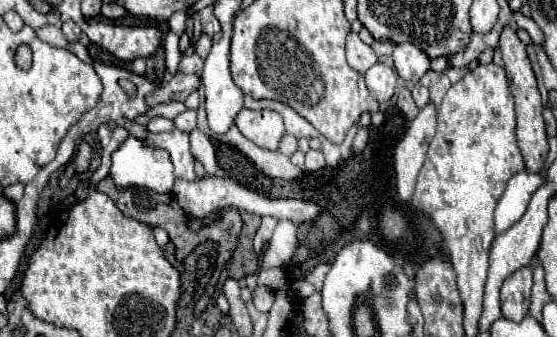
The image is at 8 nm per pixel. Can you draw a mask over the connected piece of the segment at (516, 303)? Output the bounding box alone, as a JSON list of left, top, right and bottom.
[500,267,532,321]

